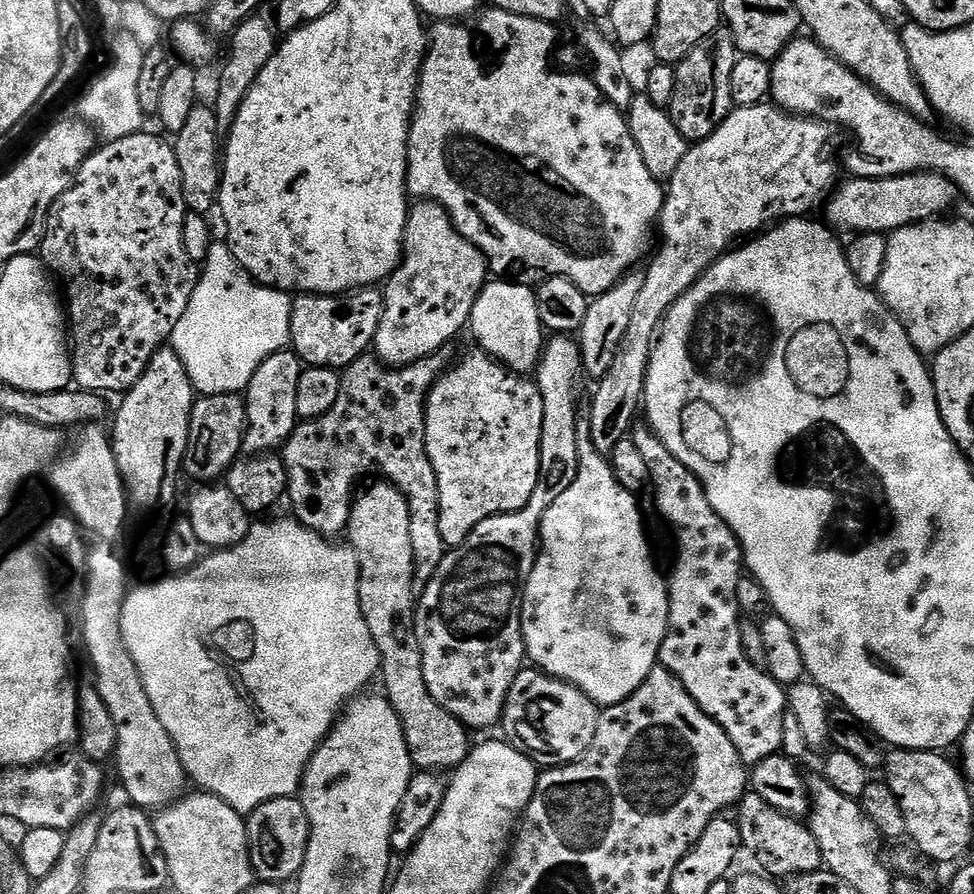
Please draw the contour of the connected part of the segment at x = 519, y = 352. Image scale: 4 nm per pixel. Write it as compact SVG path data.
M496 278L484 285L474 302L470 333L479 347L493 360L500 361L514 372L528 374L540 362L544 353L546 330L542 318L538 318L536 293L524 284L511 284L508 278Z

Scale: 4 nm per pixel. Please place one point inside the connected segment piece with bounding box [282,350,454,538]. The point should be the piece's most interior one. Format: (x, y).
(378, 425)

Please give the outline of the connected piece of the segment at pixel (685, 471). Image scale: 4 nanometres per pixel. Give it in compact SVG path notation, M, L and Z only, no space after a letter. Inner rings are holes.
M639 428L631 433L630 439L634 446L638 446L642 459L650 469L650 492L656 495L656 508L676 535L676 565L672 568L672 577L669 575L666 580L668 629L660 647L659 663L676 675L690 698L694 698L701 710L714 718L714 722L718 722L722 730L726 730L730 742L734 742L745 765L755 766L758 762L777 755L782 749L782 722L788 698L785 685L779 684L765 669L754 666L744 649L740 633L742 613L738 606L738 582L742 575L744 550L732 527L720 517L714 506L710 506L699 478L689 468L682 466L682 462L674 458L670 450L666 450L666 446L651 428Z

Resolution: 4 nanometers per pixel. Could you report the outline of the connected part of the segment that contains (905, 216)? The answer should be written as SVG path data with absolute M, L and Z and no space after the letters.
M911 172L905 176L858 176L848 178L827 197L827 223L837 233L859 234L882 232L891 234L908 224L920 224L924 220L943 217L958 201L958 189L954 182L938 172Z

